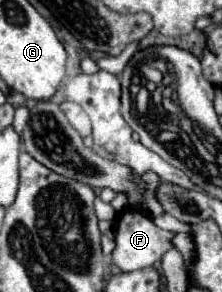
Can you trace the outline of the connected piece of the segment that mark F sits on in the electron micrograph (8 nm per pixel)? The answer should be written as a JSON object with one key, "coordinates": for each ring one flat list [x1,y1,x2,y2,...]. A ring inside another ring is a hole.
{"coordinates":[[127,208,125,212,119,214,119,222,117,222,115,232,117,232,117,238,115,238,115,250,113,250,111,258,113,258,113,264,117,264,121,268,121,272,149,268,165,254,165,250,171,248,173,234,157,228,147,214,143,214,141,210,135,210,135,208]]}

